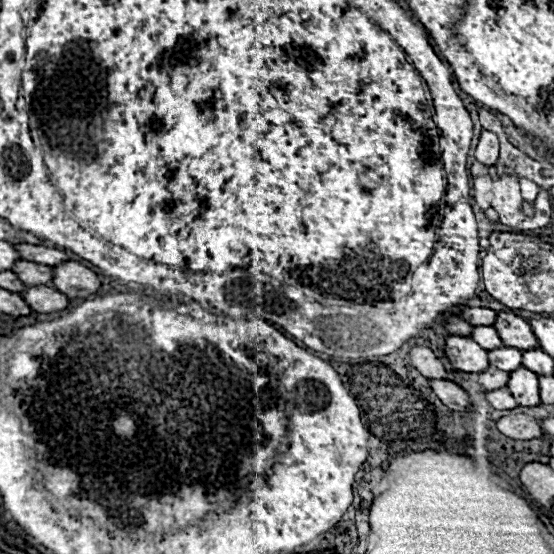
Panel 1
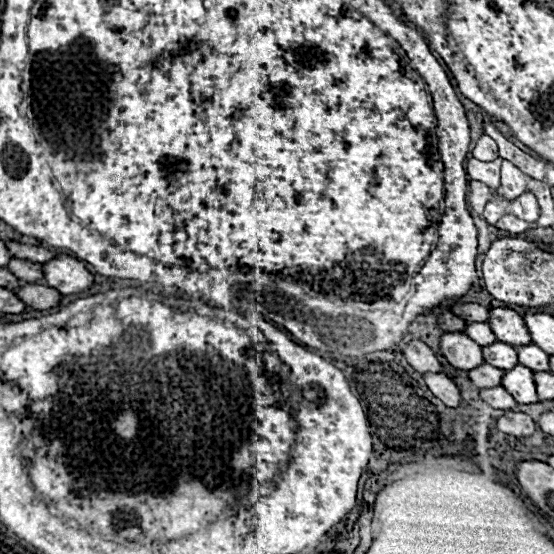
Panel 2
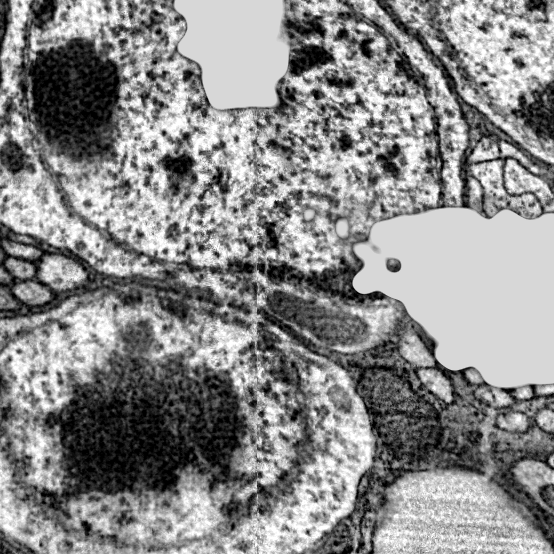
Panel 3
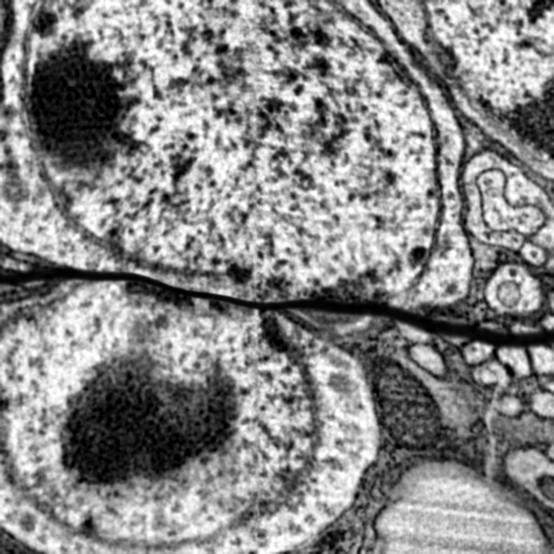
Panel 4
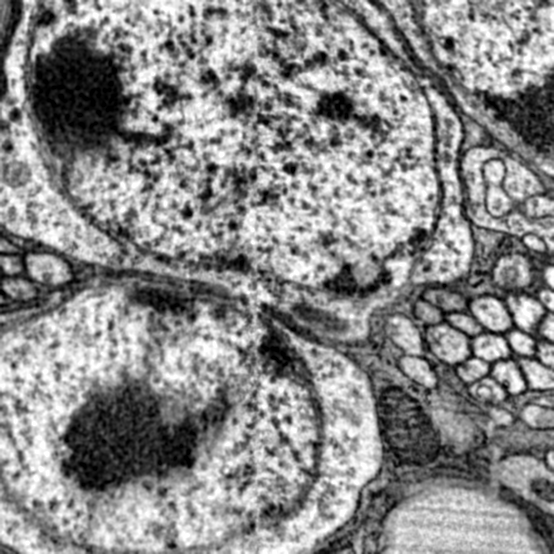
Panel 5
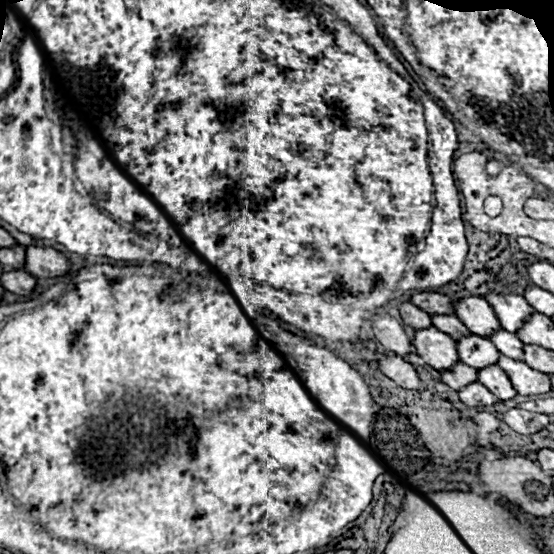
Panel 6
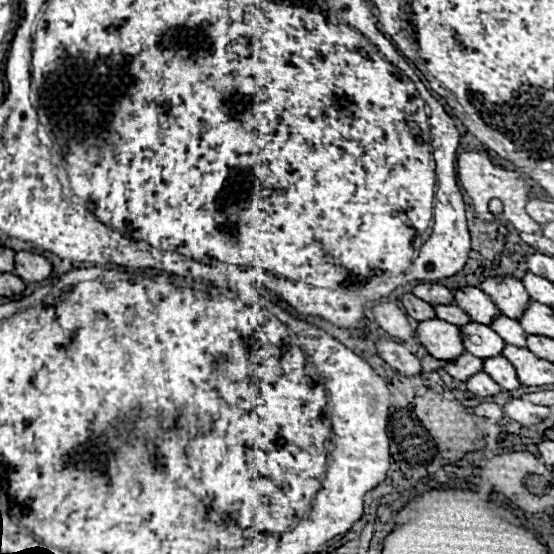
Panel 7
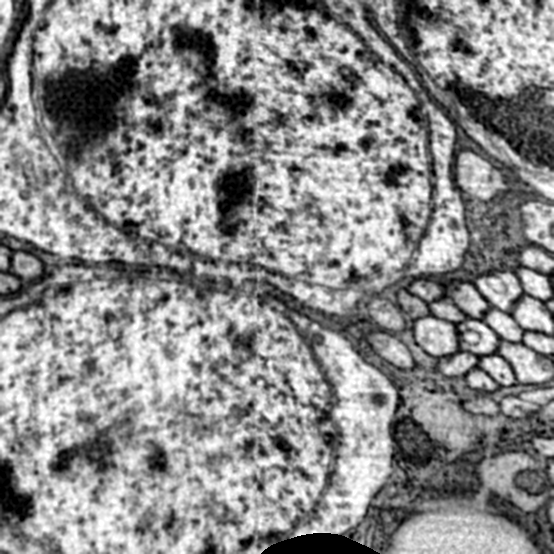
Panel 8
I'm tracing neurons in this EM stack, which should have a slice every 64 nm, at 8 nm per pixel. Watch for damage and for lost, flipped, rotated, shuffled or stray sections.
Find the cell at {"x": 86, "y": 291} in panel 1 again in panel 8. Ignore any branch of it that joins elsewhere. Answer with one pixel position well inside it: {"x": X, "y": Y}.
{"x": 29, "y": 267}

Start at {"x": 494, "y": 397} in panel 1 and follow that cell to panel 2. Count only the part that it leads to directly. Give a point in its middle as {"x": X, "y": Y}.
{"x": 499, "y": 398}

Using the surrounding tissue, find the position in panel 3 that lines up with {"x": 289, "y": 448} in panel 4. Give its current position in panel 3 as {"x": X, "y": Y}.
{"x": 288, "y": 457}

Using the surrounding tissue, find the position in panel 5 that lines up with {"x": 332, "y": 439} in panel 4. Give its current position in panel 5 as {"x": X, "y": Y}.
{"x": 331, "y": 450}

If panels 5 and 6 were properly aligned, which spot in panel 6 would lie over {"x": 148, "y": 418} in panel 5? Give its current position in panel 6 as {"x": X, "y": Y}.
{"x": 155, "y": 412}

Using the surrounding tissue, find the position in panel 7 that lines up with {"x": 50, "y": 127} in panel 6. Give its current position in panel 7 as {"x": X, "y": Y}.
{"x": 38, "y": 137}

